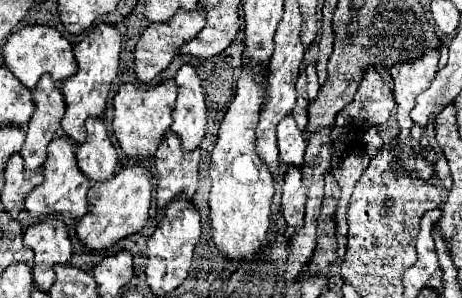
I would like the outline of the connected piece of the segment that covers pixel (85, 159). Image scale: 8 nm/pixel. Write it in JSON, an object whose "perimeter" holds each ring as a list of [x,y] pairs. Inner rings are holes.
{"perimeter":[[[101,119],[87,121],[87,139],[77,147],[77,163],[81,173],[91,181],[105,181],[115,175],[119,157]]]}

